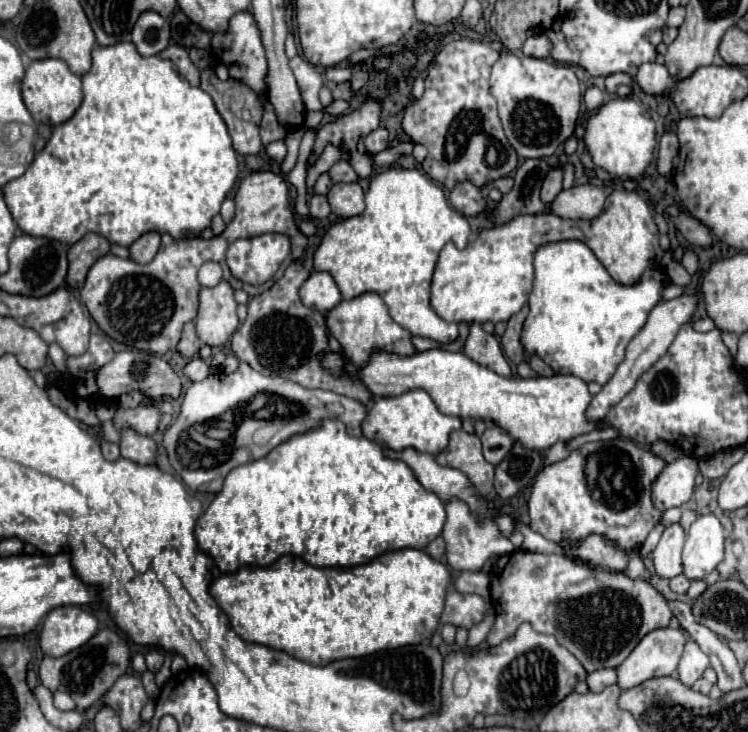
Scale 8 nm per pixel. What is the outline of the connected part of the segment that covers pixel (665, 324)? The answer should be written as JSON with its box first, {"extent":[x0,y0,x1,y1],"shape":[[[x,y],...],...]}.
{"extent":[588,296,696,422],"shape":[[[678,296],[674,300],[666,300],[666,302],[658,304],[656,308],[652,308],[648,320],[646,320],[646,326],[630,340],[630,344],[626,348],[624,362],[618,366],[612,380],[608,384],[604,384],[604,388],[592,398],[592,404],[588,408],[588,418],[590,420],[600,420],[600,422],[606,420],[608,410],[614,404],[618,404],[636,386],[636,380],[648,368],[652,368],[652,364],[656,364],[656,360],[660,360],[660,356],[664,356],[664,352],[668,352],[672,340],[676,338],[678,328],[690,320],[690,316],[694,314],[694,308],[696,308],[696,296]]]}

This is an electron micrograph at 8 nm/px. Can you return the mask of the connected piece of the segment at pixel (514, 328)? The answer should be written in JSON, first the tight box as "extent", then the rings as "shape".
{"extent":[500,306,528,364],"shape":[[[524,306],[518,314],[514,314],[514,316],[508,320],[506,332],[504,332],[504,336],[500,338],[504,356],[506,356],[510,362],[514,362],[514,364],[518,364],[518,362],[522,362],[522,360],[526,358],[526,354],[524,354],[524,350],[522,350],[522,344],[520,344],[520,332],[522,332],[522,324],[524,324],[526,316],[528,316],[528,306]]]}

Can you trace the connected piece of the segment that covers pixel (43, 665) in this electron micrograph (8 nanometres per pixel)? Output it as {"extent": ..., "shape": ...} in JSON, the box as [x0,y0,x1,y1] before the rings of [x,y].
{"extent":[40,630,130,714],"shape":[[[100,630],[88,644],[68,652],[62,658],[52,660],[50,656],[44,656],[44,660],[40,662],[40,682],[50,688],[52,692],[62,690],[66,692],[74,702],[76,702],[76,710],[80,714],[86,714],[86,710],[104,696],[104,692],[108,692],[108,688],[112,688],[112,684],[118,680],[118,676],[122,676],[128,668],[130,662],[130,650],[128,644],[112,630]]]}

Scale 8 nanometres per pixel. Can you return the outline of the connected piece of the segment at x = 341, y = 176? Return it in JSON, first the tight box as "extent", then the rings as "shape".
{"extent":[328,160,358,184],"shape":[[[346,160],[336,162],[336,164],[328,170],[328,174],[330,174],[330,178],[332,178],[334,184],[336,184],[336,182],[356,182],[356,180],[358,180],[356,172],[352,170],[352,166],[350,166]]]}

